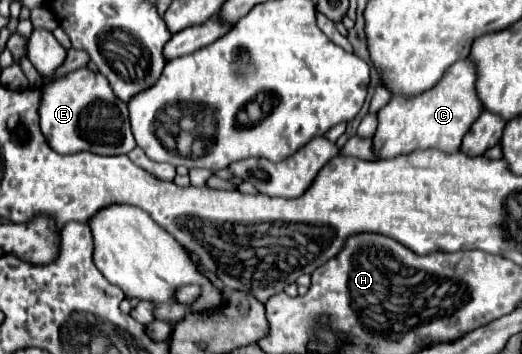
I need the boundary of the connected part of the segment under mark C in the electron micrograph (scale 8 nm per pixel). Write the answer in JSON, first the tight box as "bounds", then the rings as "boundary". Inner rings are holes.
{"bounds":[374,58,484,158],"boundary":[[[466,58],[456,62],[432,90],[426,90],[412,98],[392,96],[392,100],[378,112],[378,128],[374,134],[374,150],[378,152],[378,156],[394,158],[400,154],[412,154],[418,148],[436,148],[446,154],[460,150],[464,134],[484,110],[474,88],[478,78],[474,74],[474,62]]]}

